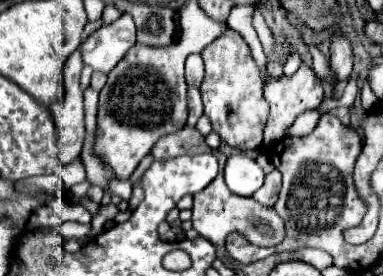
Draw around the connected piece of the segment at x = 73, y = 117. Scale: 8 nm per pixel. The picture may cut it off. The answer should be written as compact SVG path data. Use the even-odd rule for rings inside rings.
M76 49L64 69L64 99L50 105L54 123L60 133L60 161L72 163L80 157L84 141L84 105L80 89L80 51Z

